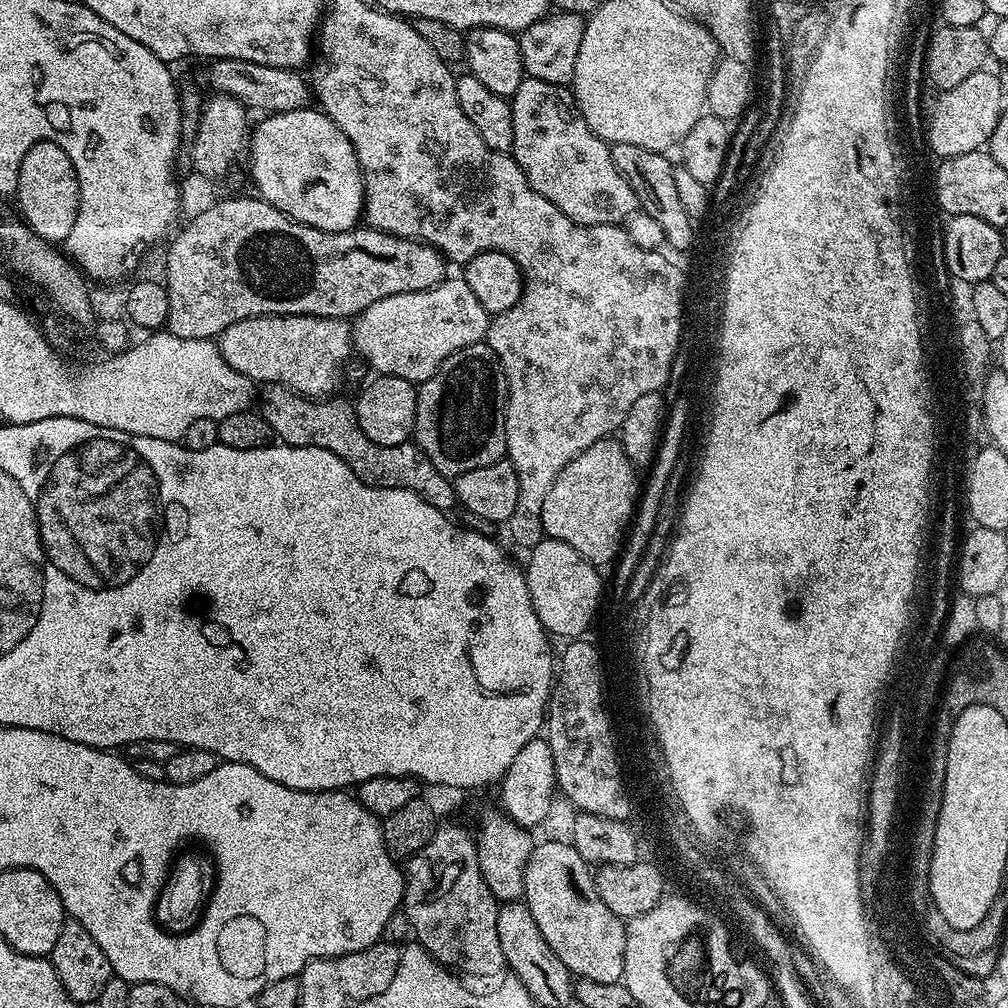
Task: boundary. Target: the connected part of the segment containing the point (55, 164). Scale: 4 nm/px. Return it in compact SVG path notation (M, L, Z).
M53 140L35 143L22 160L14 194L23 214L21 217L32 231L48 243L62 244L73 230L80 209L77 171L66 150Z

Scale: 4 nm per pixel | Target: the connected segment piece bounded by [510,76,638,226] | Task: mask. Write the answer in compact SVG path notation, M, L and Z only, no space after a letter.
M525 76L524 81L518 86L518 90L514 90L514 94L510 97L510 103L512 106L512 117L514 118L514 142L512 143L510 155L513 160L518 162L518 166L526 174L530 186L534 186L534 190L538 190L538 194L542 194L542 198L554 202L554 206L558 210L562 210L562 214L569 216L574 223L585 226L591 226L593 224L615 224L620 226L628 222L624 220L630 219L635 212L638 212L638 201L634 190L630 190L630 182L626 182L626 178L622 178L618 166L614 166L611 147L605 140L598 138L598 134L594 134L588 129L586 122L580 117L580 113L577 112L576 100L572 97L571 91L567 87L551 84L550 82L542 82L533 76Z

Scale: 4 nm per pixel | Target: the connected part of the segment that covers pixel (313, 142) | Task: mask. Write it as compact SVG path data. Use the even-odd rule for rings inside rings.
M316 106L273 112L261 120L264 121L250 132L252 180L259 199L284 212L291 220L323 232L348 232L357 227L364 215L364 175L360 172L358 154L344 131Z

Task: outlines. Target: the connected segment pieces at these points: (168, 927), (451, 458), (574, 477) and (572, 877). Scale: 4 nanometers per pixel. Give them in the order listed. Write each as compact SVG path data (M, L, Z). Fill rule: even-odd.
M180 836L168 852L168 864L164 864L164 876L160 876L160 884L156 884L156 896L152 896L155 906L148 908L148 921L160 936L168 936L168 940L184 940L184 936L196 936L200 928L204 928L204 920L208 920L208 912L212 912L212 904L216 904L216 895L220 893L220 856L216 856L216 848L204 836Z
M487 343L466 346L442 366L416 393L415 443L438 466L443 476L455 478L466 470L490 466L505 459L508 447L504 437L504 407L508 404L508 383L500 360Z
M609 438L607 440L599 440L598 442L594 442L594 446L590 446L590 450L582 450L582 454L578 454L578 458L574 458L568 463L562 470L562 474L558 474L554 486L550 486L550 494L546 494L546 502L542 502L542 514L540 517L542 518L545 537L549 540L561 540L570 546L574 546L574 550L578 550L578 554L582 554L582 558L586 558L594 565L603 566L603 564L608 563L611 565L620 555L621 549L625 545L626 533L629 531L637 509L638 484L636 488L636 476L638 476L638 470L632 465L630 458L626 458L619 439Z
M548 838L545 844L537 843L533 847L530 862L526 862L522 900L530 914L534 914L546 946L562 958L562 966L566 966L573 977L615 984L623 981L625 921L602 902L593 869L571 843Z

